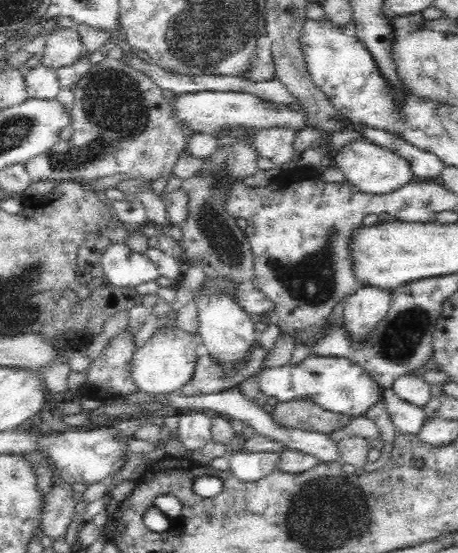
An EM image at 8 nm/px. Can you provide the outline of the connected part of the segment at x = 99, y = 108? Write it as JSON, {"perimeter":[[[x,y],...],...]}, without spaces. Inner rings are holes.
{"perimeter":[[[105,57],[98,64],[92,64],[74,90],[74,106],[69,110],[73,134],[68,141],[59,140],[47,152],[35,156],[25,163],[29,183],[64,180],[80,181],[103,179],[113,174],[130,176],[130,179],[155,181],[161,176],[174,176],[178,158],[186,154],[187,137],[171,114],[170,99],[163,96],[162,88],[146,74]]]}

